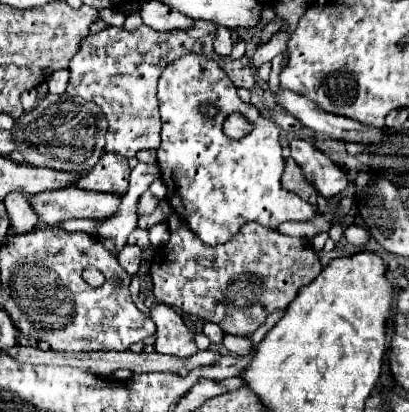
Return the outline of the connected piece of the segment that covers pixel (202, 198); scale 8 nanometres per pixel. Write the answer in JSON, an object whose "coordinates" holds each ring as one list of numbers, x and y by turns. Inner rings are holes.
{"coordinates":[[187,54,181,56,165,66,157,86,159,96,159,110,161,110,161,146,157,150,157,162,161,168,161,178,167,184,167,200,177,216,181,216,193,232,209,246,225,244,239,232,245,222,259,222,261,226,279,228,287,220,309,220,317,212,315,208,299,198,297,194,285,190,281,186,281,174,285,168,285,160,281,156,281,142,279,142,279,128,267,120,253,104,245,104,239,100,235,86,227,78,227,74,219,68,219,64,201,54],[203,102,213,102,219,108,215,118,207,118,199,112],[231,114,241,114,247,122,253,124,253,130,239,140,225,136,223,122]]}

